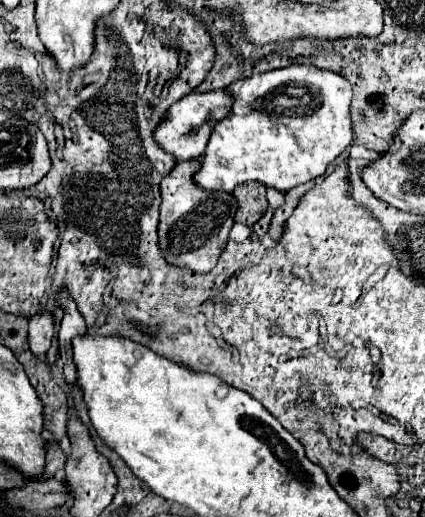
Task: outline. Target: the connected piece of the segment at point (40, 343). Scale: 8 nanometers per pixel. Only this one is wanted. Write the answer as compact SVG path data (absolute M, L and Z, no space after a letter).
M38 313L30 319L28 325L28 345L32 355L46 355L54 335L54 323L50 313Z

